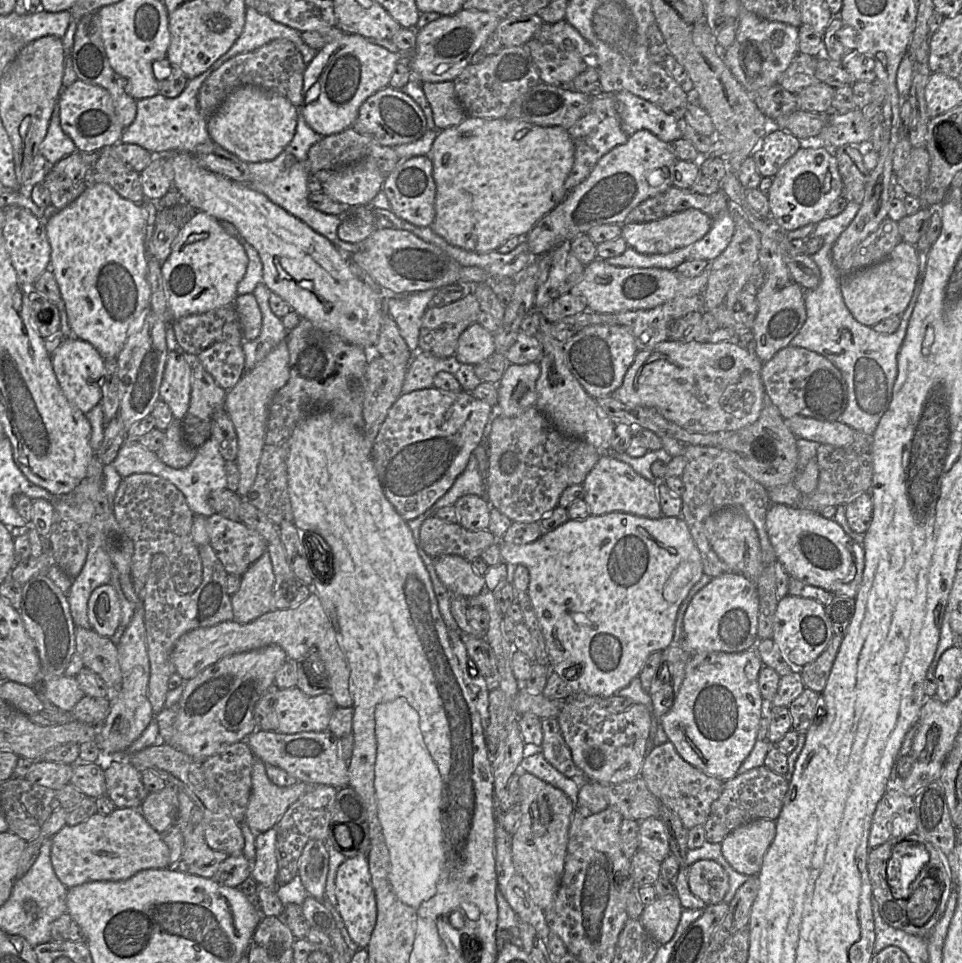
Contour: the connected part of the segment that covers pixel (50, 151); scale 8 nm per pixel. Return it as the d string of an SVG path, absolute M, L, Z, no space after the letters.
M59 99L53 110L47 135L39 149L40 153L52 164L78 151L74 141L61 127Z

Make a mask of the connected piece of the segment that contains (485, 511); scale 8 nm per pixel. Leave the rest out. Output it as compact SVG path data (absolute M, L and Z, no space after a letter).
M467 494L460 497L454 504L458 515L458 523L469 531L488 529L490 509L486 497Z

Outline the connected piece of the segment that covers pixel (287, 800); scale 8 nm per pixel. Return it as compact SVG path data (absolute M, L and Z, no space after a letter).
M255 757L252 769L252 791L245 822L251 831L260 834L275 827L288 808L313 789L315 784L299 781L288 787L273 784L267 776L265 763Z

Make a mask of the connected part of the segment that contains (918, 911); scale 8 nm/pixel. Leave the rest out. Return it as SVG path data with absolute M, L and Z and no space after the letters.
M933 876L923 878L918 887L906 900L906 914L909 922L917 927L923 926L934 914L941 895L937 895L937 881Z

